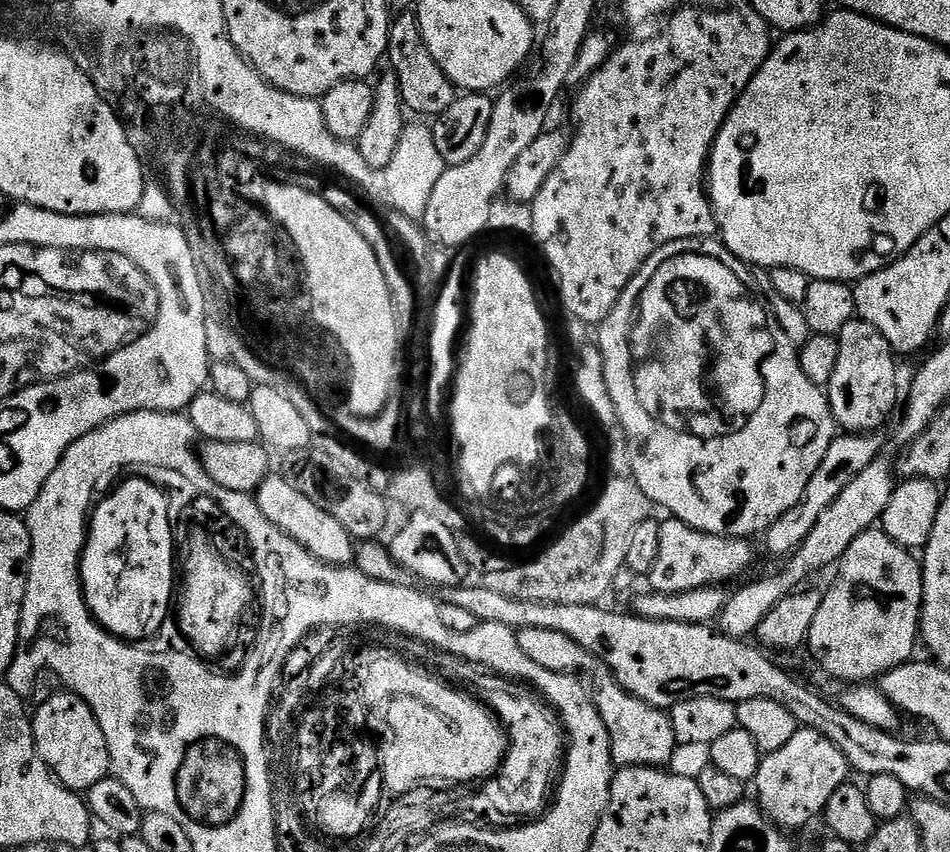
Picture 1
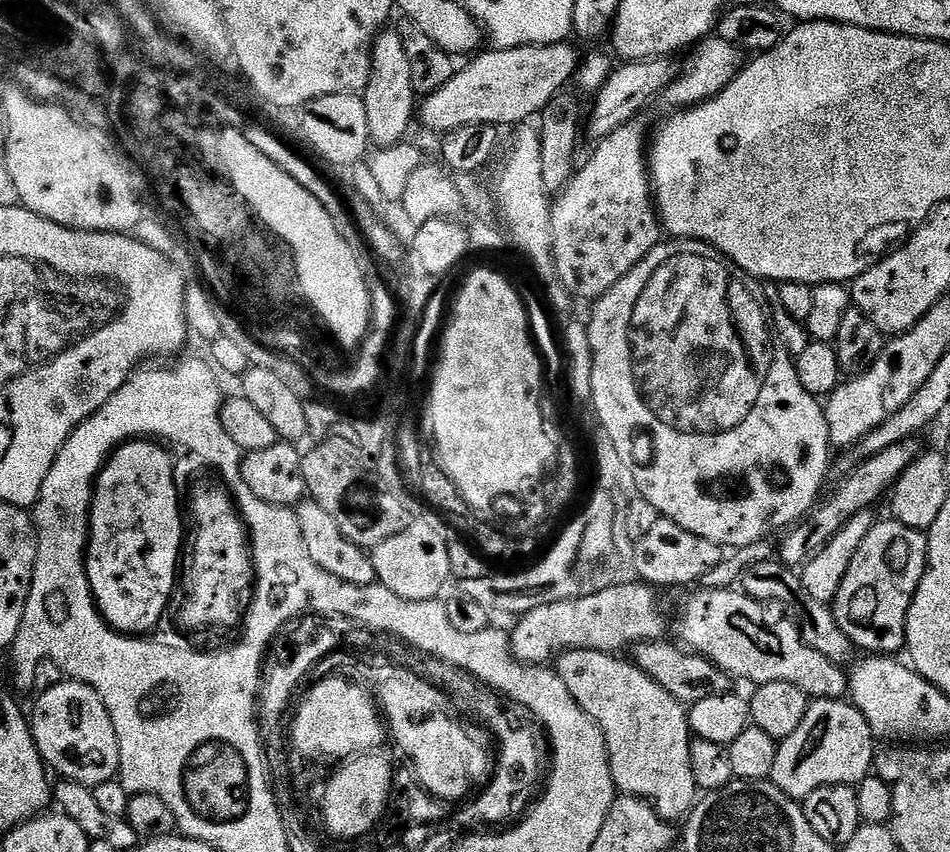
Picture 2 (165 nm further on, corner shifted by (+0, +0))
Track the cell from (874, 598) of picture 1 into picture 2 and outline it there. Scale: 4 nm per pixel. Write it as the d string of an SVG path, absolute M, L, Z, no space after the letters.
M891 518L881 519L862 538L862 544L858 546L858 552L854 554L854 560L850 562L846 574L842 578L842 584L835 600L830 607L832 617L844 635L849 645L857 644L864 654L896 654L896 651L905 647L904 627L908 621L908 611L912 605L914 594L920 585L920 573L922 571L922 556L916 553L912 545L913 533L906 527Z

